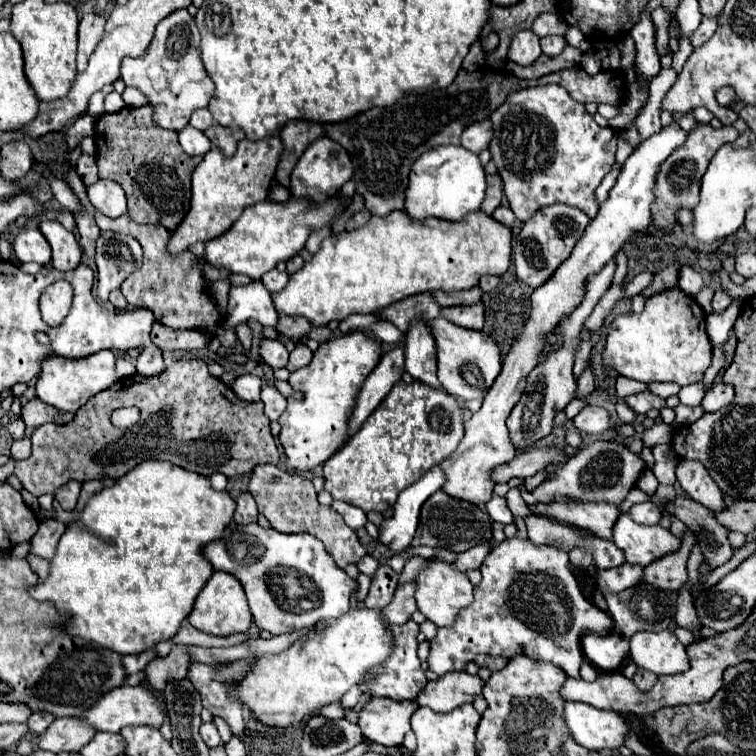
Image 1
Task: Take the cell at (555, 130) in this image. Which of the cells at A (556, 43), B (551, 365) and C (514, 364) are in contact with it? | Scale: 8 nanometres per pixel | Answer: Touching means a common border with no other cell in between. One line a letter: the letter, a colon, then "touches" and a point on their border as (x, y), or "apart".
A: apart
B: apart
C: touches (597, 212)

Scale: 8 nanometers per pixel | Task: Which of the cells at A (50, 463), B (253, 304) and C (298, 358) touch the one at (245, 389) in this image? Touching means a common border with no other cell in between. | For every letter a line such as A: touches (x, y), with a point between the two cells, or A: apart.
A: touches (241, 397)
B: apart
C: apart

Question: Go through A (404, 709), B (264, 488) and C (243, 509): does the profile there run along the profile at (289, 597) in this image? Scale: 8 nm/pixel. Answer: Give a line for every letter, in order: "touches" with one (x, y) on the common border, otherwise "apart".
A: apart
B: touches (313, 536)
C: touches (244, 524)

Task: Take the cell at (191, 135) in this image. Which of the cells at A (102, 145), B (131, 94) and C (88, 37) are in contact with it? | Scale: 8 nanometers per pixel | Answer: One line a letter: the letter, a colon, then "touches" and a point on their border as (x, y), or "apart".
A: touches (183, 149)
B: apart
C: apart

